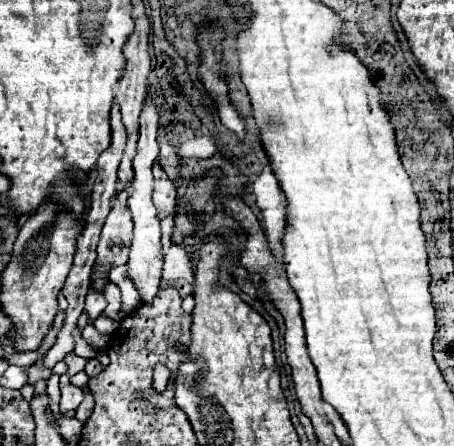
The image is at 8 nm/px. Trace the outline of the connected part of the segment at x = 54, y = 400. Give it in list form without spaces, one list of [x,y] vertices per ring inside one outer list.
[[[51,375],[51,379],[47,381],[47,391],[51,399],[51,410],[53,413],[59,412],[59,375]]]

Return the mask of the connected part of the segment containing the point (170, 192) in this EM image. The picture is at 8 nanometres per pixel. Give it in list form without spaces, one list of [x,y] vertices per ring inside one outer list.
[[[155,163],[153,165],[153,203],[157,207],[157,215],[159,219],[167,217],[173,213],[175,205],[177,205],[177,193],[175,193],[175,183],[165,175],[165,171]]]

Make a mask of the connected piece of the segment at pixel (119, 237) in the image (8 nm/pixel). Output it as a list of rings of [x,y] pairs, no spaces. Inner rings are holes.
[[[123,191],[117,195],[115,205],[101,231],[95,269],[91,275],[93,291],[101,293],[107,283],[109,271],[117,265],[127,263],[131,237],[133,237],[133,221],[131,221],[131,213],[127,207],[127,193]]]

